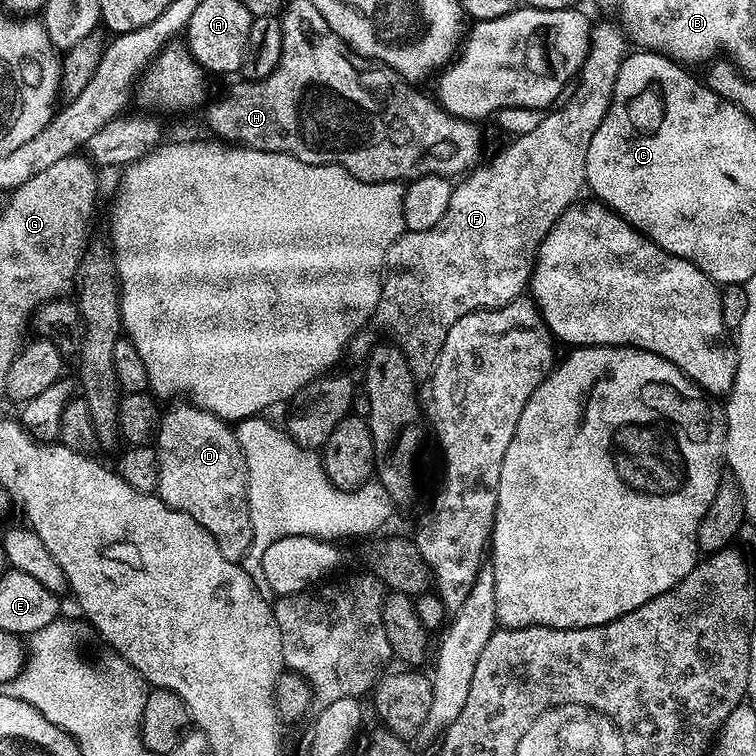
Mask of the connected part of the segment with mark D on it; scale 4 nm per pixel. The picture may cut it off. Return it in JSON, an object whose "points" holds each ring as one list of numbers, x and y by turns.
{"points":[[180,402,177,408,172,408,163,413,160,417,160,428,156,431,156,439,154,441,154,451,156,454,156,486,158,495,174,510,178,510,182,514,190,514,190,518,194,518,194,522,198,522,198,526,202,526,214,538,214,542,218,542,218,550,222,550,222,558,230,558,231,560,243,561,245,554,250,550,250,542,252,541,252,527,250,526,250,510,248,509,248,471,246,470,246,462,242,450,236,441,235,431,225,421,219,420,212,412,206,412,201,408,195,407,187,402]]}

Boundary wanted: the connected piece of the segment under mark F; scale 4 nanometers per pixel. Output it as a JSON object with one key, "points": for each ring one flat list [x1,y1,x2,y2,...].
{"points":[[613,23,600,24,591,29,588,33,588,53,584,59,584,65,578,73,578,81,580,85,567,93,568,101,561,108,553,107,547,114,541,115,538,126,534,126,534,130,530,130,530,134,522,134,515,137,489,164,481,163,479,166,471,169,452,189,448,204,444,208,442,218,438,218,438,222,434,222,434,226,430,226,428,230,418,230,410,232,405,230,403,234,390,246,388,258,386,261,386,271,382,276,380,285,380,301,376,307,375,323,378,322,386,331,389,332,391,343,399,348,400,352,406,358,406,362,410,366,412,375,417,378,427,378,432,373,434,362,438,358,438,354,442,350,442,342,446,342,446,330,450,330,450,326,454,326,454,322,458,322,458,318,462,318,471,312,479,312,482,308,501,308,506,306,512,300,519,300,525,295,526,289,529,287,532,279,532,265,536,261,536,251,540,249,540,244,544,240,544,235,549,231,552,223,570,207,577,203,576,196,586,188,586,150,590,150,590,138,594,138,594,130,598,130,598,126,602,126,602,118,606,118,606,110,608,104,612,100,614,94,614,82,618,82,618,70,622,66,626,55,626,38]]}

